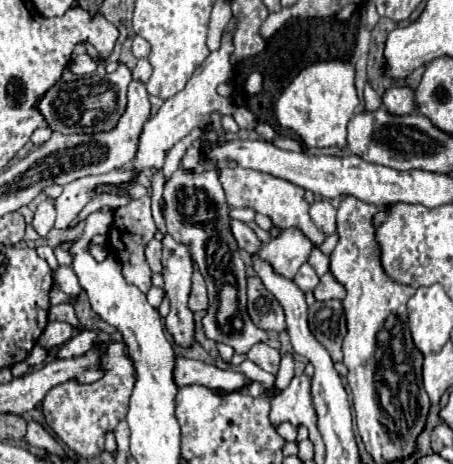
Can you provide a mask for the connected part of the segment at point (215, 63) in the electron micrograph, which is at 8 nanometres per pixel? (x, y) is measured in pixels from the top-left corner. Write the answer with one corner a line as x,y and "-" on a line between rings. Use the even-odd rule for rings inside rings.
233,16
231,22
227,24
227,28
223,30
221,36
221,46
219,50
211,52
205,62
193,72
193,76
189,78
187,86
177,92
173,98
165,100
165,104
159,108
159,112
145,124
141,140
139,140
139,152
135,156
135,168
143,170
143,168
161,168
165,162
165,154
171,150
171,146
175,142
179,142
181,138
185,138
195,126
201,126
207,116
211,112
219,112
219,114
233,114
235,106
229,98
223,98
217,94
217,86
221,82
227,82
233,76
233,62
231,56
235,52
233,46
233,34
237,30
237,18

